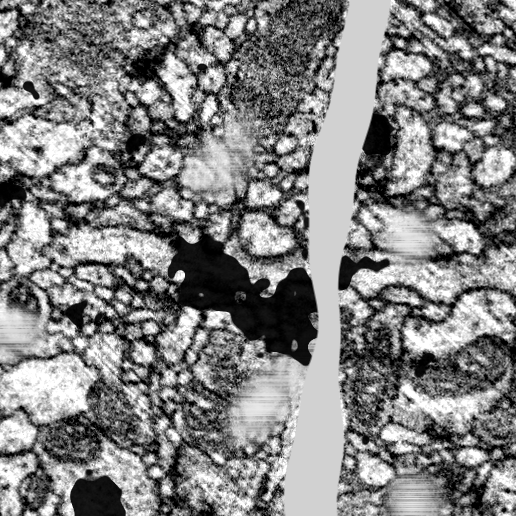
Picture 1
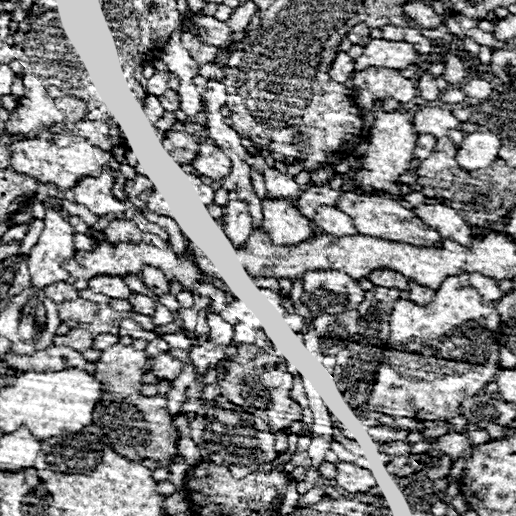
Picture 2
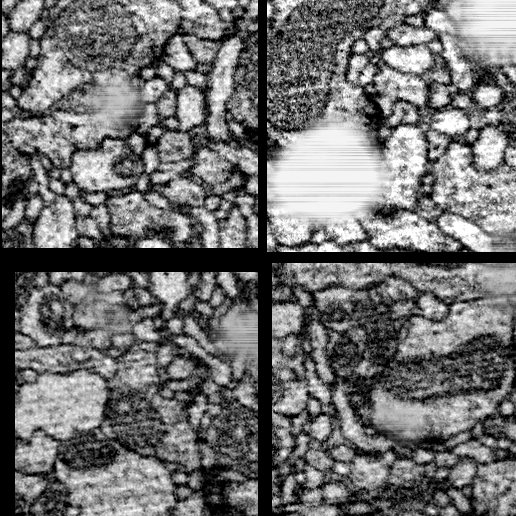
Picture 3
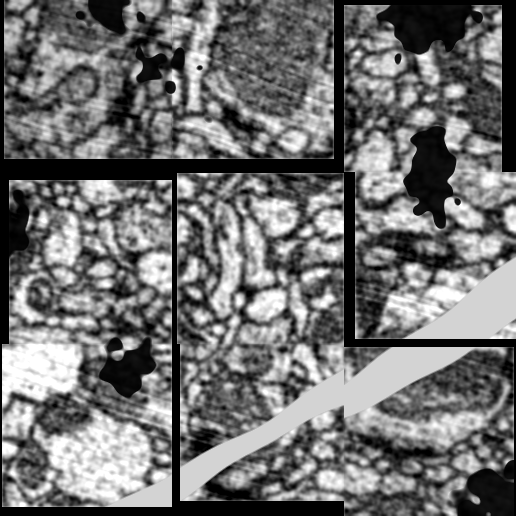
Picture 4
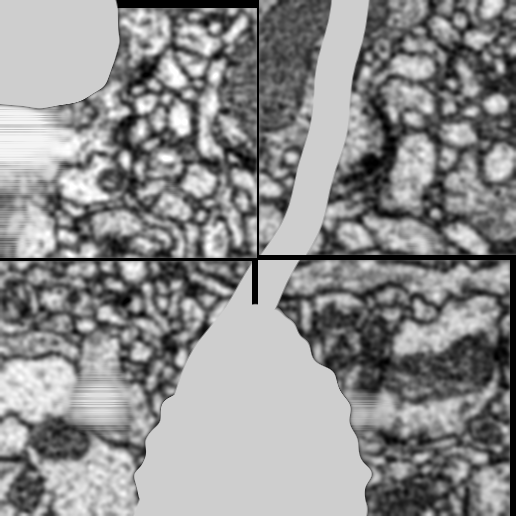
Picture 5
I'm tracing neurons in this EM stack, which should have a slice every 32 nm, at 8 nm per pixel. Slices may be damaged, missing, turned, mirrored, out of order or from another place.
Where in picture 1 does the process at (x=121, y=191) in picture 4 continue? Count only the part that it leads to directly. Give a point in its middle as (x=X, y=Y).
(x=98, y=179)

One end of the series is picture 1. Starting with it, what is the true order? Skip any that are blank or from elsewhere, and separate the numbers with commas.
1, 2, 5, 3, 4

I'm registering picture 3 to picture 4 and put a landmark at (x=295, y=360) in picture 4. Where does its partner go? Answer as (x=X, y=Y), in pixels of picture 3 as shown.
(x=310, y=392)

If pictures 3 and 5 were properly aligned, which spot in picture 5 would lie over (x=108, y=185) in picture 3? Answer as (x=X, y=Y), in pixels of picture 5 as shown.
(x=93, y=198)

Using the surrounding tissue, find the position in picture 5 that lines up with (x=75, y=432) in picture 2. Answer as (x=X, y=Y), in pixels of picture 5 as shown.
(x=63, y=417)

